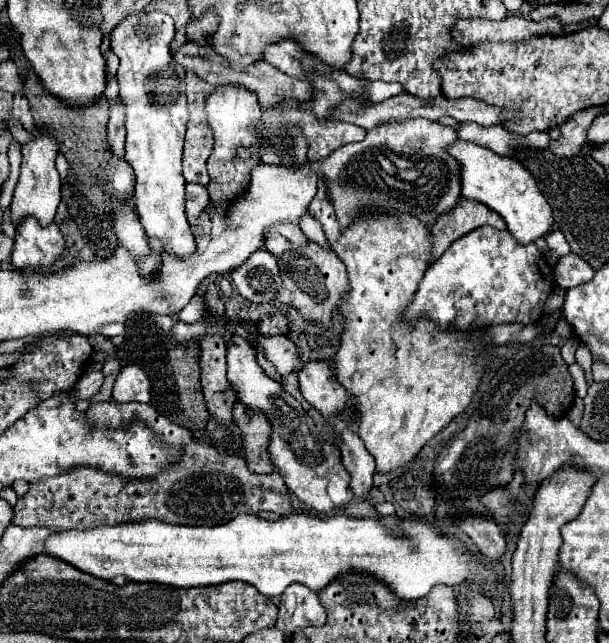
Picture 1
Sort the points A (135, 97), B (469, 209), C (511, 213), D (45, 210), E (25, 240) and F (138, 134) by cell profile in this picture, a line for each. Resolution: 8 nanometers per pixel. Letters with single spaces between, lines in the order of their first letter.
A F
B
C
D
E

